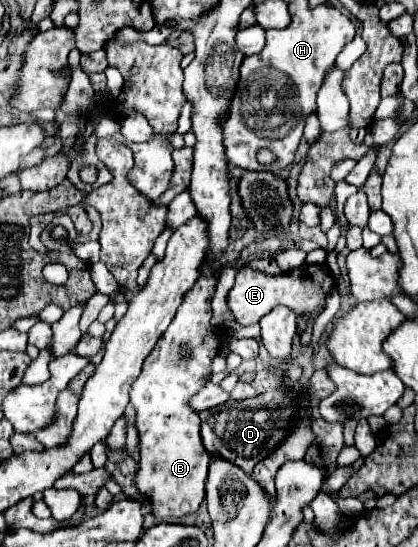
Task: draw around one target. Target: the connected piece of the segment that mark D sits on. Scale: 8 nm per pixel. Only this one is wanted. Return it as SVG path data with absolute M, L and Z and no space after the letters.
M281 387L269 389L267 393L257 395L253 399L245 399L245 401L229 399L223 407L199 411L201 437L205 443L205 449L215 457L235 463L247 475L251 475L255 463L265 459L277 447L277 443L281 443L281 439L287 435L287 427L295 411L297 411L297 405L293 403L293 395L285 393L285 389Z

